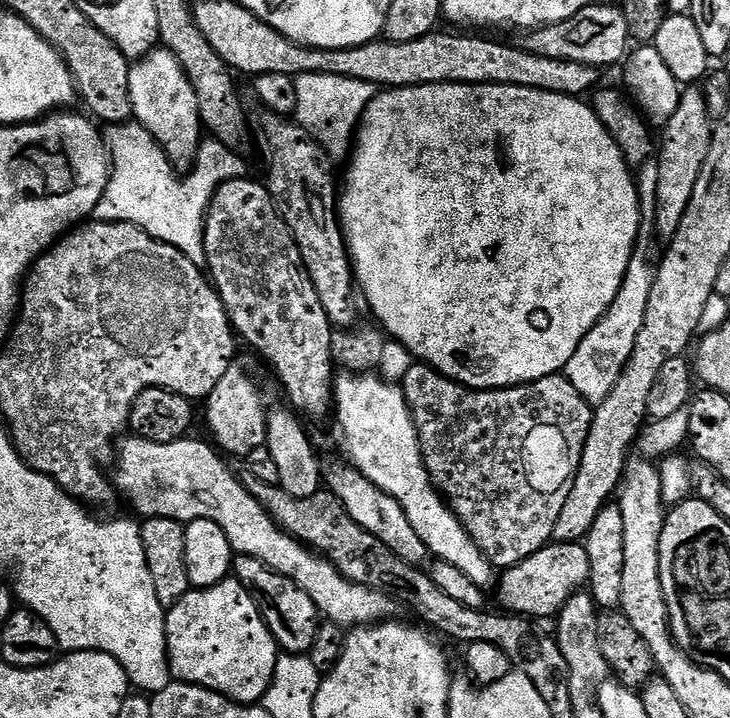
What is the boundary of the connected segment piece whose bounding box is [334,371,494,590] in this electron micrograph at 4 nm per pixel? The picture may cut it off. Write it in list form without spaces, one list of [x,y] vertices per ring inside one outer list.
[[[341,371],[334,380],[335,416],[340,427],[340,444],[348,455],[347,463],[397,500],[402,510],[406,510],[410,526],[414,526],[418,538],[422,538],[436,560],[456,566],[480,589],[487,589],[487,584],[494,580],[494,565],[472,541],[447,499],[432,485],[403,387],[376,374]]]

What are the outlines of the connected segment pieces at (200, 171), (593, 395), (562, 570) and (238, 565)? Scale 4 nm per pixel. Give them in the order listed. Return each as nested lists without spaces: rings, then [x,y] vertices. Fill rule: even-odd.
[[[135,122],[113,124],[103,133],[108,145],[110,175],[108,185],[98,202],[95,219],[102,224],[133,224],[156,240],[174,246],[190,262],[204,264],[204,217],[214,194],[227,180],[245,175],[244,164],[237,153],[222,142],[205,139],[185,180],[179,180],[168,156],[158,141]]]
[[[649,158],[639,165],[638,191],[640,194],[638,238],[632,251],[630,266],[626,270],[626,278],[618,290],[618,298],[614,298],[610,310],[593,326],[590,334],[582,338],[578,350],[574,350],[574,358],[570,358],[570,362],[563,370],[563,375],[568,377],[574,390],[578,390],[578,394],[582,394],[584,401],[593,406],[606,402],[614,386],[618,386],[618,378],[622,378],[626,362],[630,362],[630,354],[634,354],[634,342],[638,342],[642,322],[646,319],[646,308],[650,302],[650,292],[654,286],[657,269],[654,257],[657,255],[658,163],[655,159]]]
[[[555,542],[545,543],[538,551],[533,554],[533,556],[527,556],[522,562],[517,564],[512,564],[509,568],[503,569],[498,576],[498,584],[500,580],[500,604],[499,607],[503,609],[505,613],[515,614],[525,618],[531,618],[537,622],[544,622],[547,616],[552,616],[551,618],[559,617],[560,609],[564,607],[564,603],[571,597],[576,595],[577,592],[587,589],[589,587],[592,578],[592,571],[590,570],[590,554],[588,553],[587,547],[583,543],[577,542],[574,544],[558,544]]]
[[[237,555],[234,560],[234,579],[254,598],[266,626],[272,631],[277,645],[288,654],[307,654],[314,646],[322,617],[316,603],[290,578],[267,568],[258,558]]]

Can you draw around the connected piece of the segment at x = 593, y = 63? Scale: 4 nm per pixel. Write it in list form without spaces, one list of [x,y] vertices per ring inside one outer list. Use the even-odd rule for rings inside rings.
[[[598,2],[574,14],[574,18],[566,18],[566,22],[558,22],[545,28],[533,28],[530,36],[530,50],[542,58],[578,62],[601,70],[607,70],[611,64],[619,65],[630,52],[628,23],[623,11],[619,7],[611,8],[604,2]]]

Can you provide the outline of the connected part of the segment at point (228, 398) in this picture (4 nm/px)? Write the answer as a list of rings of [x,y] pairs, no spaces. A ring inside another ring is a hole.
[[[240,366],[226,370],[222,382],[218,382],[218,386],[214,386],[214,390],[206,398],[207,404],[208,409],[204,416],[208,419],[209,430],[212,431],[211,439],[221,453],[229,452],[232,456],[246,458],[254,450],[267,445],[269,405],[264,405],[263,394],[256,389],[255,382]]]

